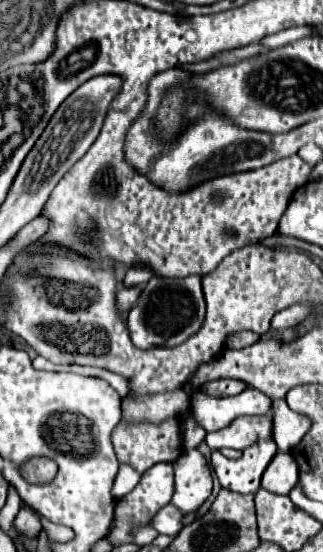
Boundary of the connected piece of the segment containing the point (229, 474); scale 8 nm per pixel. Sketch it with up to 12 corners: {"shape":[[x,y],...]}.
{"shape":[[260,440],[238,460],[211,454],[222,488],[256,494],[276,454],[274,440]]}

